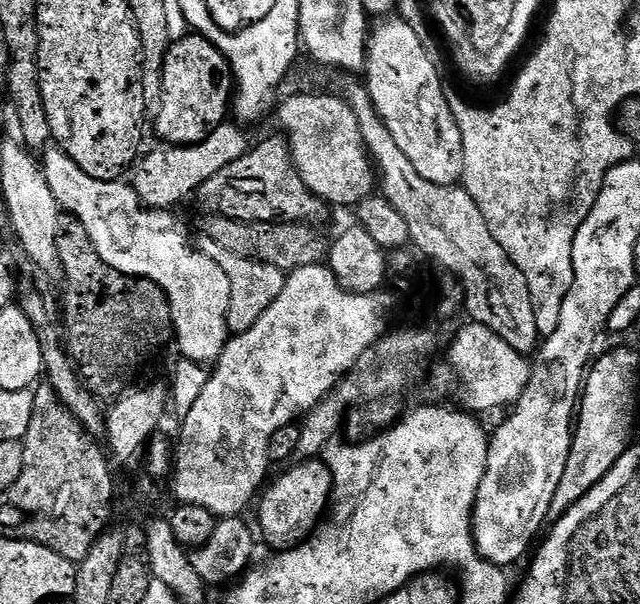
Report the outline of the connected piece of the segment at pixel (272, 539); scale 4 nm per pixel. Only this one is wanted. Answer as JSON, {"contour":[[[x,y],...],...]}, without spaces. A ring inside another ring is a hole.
{"contour":[[[321,458],[307,459],[305,461],[295,462],[293,466],[294,465],[295,467],[292,468],[291,471],[284,472],[283,475],[280,476],[279,479],[276,480],[274,484],[272,484],[273,482],[271,482],[269,486],[267,486],[265,490],[261,492],[260,502],[257,504],[257,507],[259,506],[258,507],[259,528],[257,527],[257,530],[260,532],[260,535],[261,535],[260,530],[262,530],[262,535],[264,538],[266,538],[267,545],[270,546],[269,550],[274,553],[277,553],[279,551],[292,551],[294,550],[295,547],[303,546],[303,544],[305,544],[307,540],[309,540],[310,536],[313,535],[315,531],[319,530],[320,524],[323,522],[324,516],[327,514],[328,508],[332,502],[332,496],[334,493],[334,482],[332,481],[332,473],[328,469],[328,465],[326,464],[325,461],[323,461]]]}

